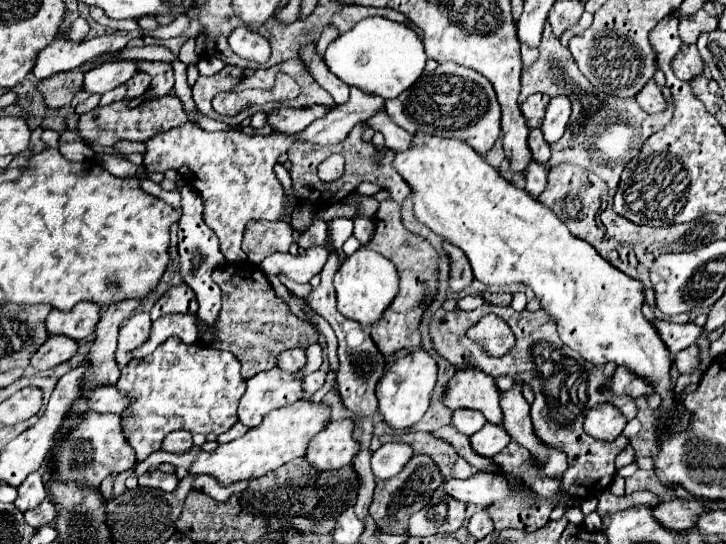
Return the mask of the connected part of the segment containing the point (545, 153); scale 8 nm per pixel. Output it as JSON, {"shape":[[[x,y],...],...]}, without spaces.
{"shape":[[[529,130],[529,148],[533,152],[535,162],[539,162],[539,164],[545,166],[547,160],[549,160],[549,156],[551,156],[551,152],[549,152],[549,144],[543,140],[541,130]]]}

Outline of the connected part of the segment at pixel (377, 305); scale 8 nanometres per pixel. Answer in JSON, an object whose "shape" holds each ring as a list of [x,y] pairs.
{"shape":[[[361,246],[357,252],[345,258],[345,262],[339,266],[335,274],[335,290],[337,290],[337,310],[351,320],[357,320],[361,324],[373,324],[377,322],[385,308],[391,304],[391,300],[397,294],[397,270],[395,266],[381,256],[379,252],[369,250],[367,246]]]}

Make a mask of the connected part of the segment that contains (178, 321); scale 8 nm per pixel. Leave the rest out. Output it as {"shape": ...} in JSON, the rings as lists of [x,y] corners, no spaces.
{"shape":[[[171,314],[171,316],[163,316],[159,320],[155,320],[149,342],[145,342],[141,348],[137,348],[133,352],[133,358],[145,358],[145,356],[149,356],[159,344],[163,344],[171,336],[181,338],[185,344],[199,342],[197,318],[191,316],[191,314]]]}

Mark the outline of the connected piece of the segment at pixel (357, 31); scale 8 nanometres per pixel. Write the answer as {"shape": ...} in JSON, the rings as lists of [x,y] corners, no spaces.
{"shape":[[[381,16],[363,18],[351,30],[339,34],[325,50],[325,66],[347,86],[355,86],[365,94],[381,96],[383,100],[397,98],[421,74],[427,62],[423,42],[401,22],[391,22]]]}

